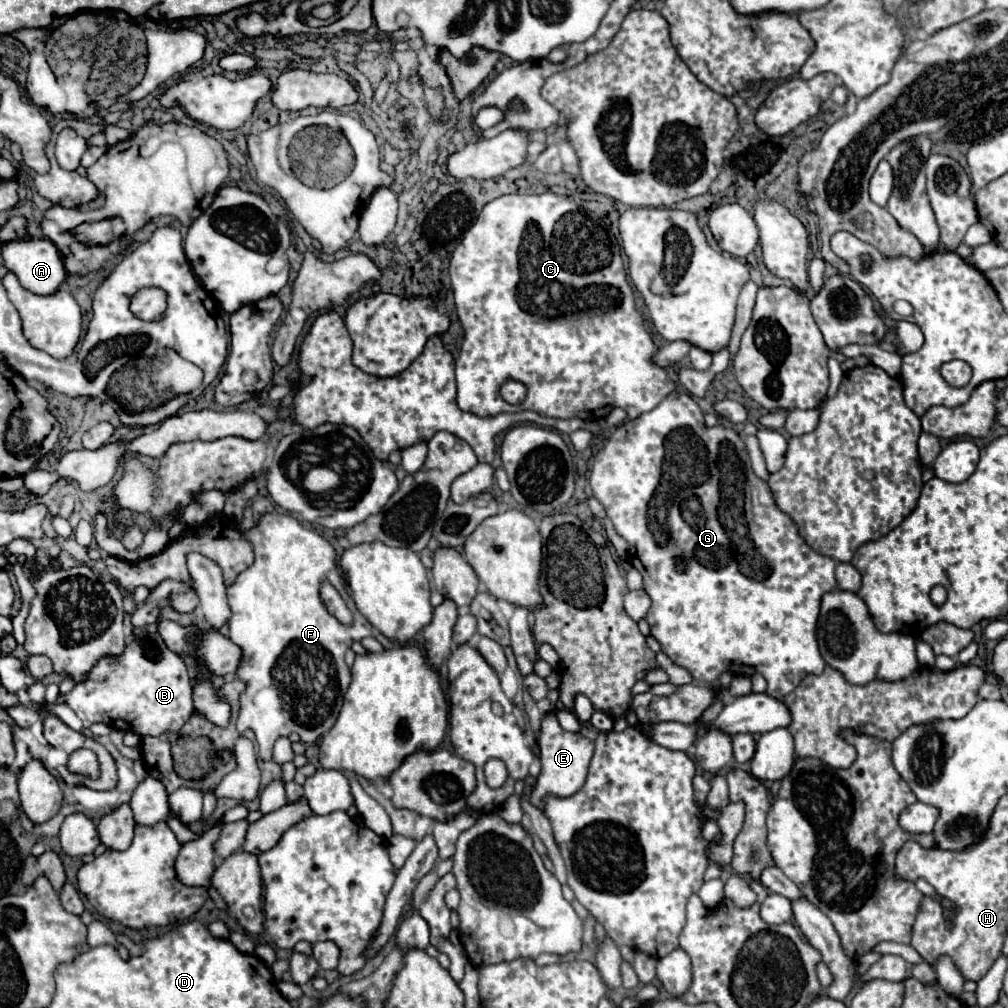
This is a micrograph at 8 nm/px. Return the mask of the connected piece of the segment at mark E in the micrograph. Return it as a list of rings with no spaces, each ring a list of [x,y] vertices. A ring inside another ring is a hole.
[[[548,714],[548,716],[544,716],[540,732],[538,732],[538,748],[540,748],[538,758],[540,758],[542,770],[540,770],[540,774],[536,778],[534,788],[532,788],[530,802],[536,808],[544,810],[544,798],[548,794],[560,796],[560,798],[568,798],[568,796],[576,794],[582,788],[582,784],[586,780],[586,774],[588,774],[588,766],[590,766],[592,754],[594,754],[594,742],[584,738],[582,734],[574,734],[574,732],[562,730],[562,726],[558,724],[556,716]]]

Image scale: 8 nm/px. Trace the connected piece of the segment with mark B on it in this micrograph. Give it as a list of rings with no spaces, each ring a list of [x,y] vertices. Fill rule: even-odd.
[[[150,634],[146,638],[134,636],[122,656],[116,658],[102,658],[92,672],[88,674],[88,680],[82,684],[76,684],[74,690],[66,696],[58,696],[58,702],[66,702],[76,716],[84,722],[84,728],[90,728],[96,722],[102,722],[106,726],[112,726],[116,730],[130,730],[138,736],[160,736],[164,732],[178,732],[184,722],[194,712],[192,704],[192,686],[188,678],[188,668],[180,656],[176,656],[172,650],[166,648],[164,640],[158,634]]]

